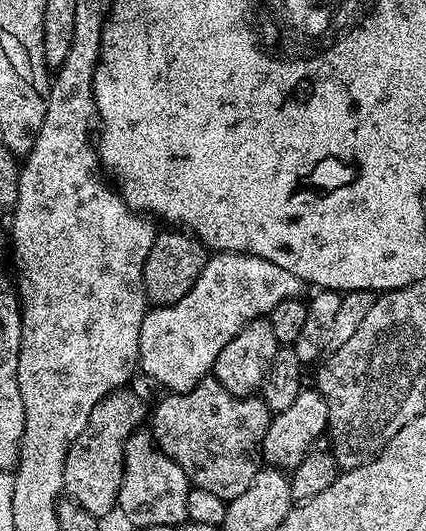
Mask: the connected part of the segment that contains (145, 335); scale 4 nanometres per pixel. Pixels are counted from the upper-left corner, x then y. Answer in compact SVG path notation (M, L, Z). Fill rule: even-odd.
M216 252L214 255L208 256L205 267L201 271L201 275L197 279L197 283L193 283L193 287L189 291L189 295L185 295L181 299L177 299L177 303L172 305L161 305L158 307L148 308L147 314L143 317L141 323L141 335L139 336L139 364L138 368L143 369L156 381L159 385L164 385L164 390L173 393L188 393L197 382L203 380L214 370L217 355L221 355L221 347L225 347L225 343L229 343L229 339L233 339L233 335L237 335L237 331L241 331L250 321L258 321L266 318L273 311L273 307L277 307L277 303L281 303L285 299L293 299L294 297L302 298L304 296L305 282L297 279L297 275L293 275L289 271L285 271L281 267L277 267L277 263L269 263L269 259L261 259L255 257L251 253L221 253Z

